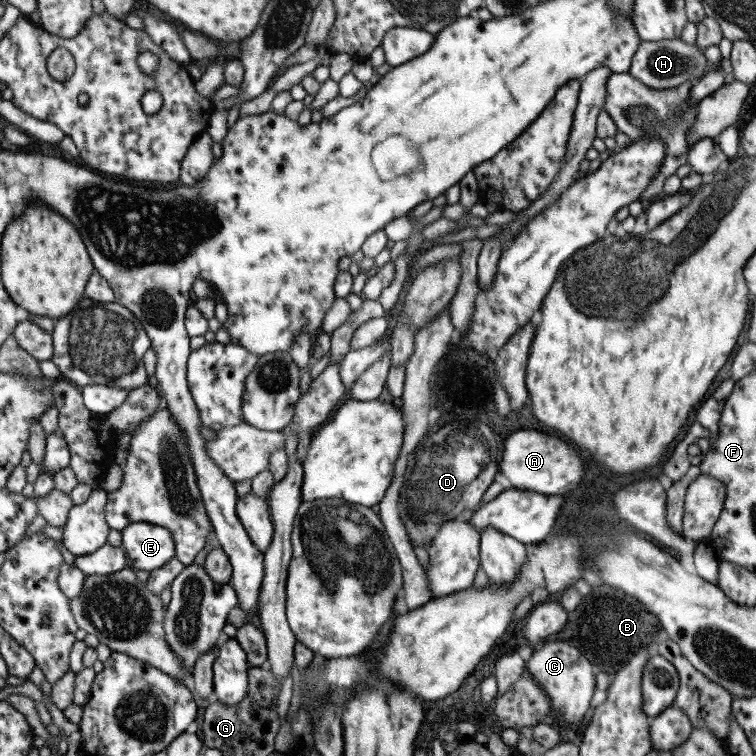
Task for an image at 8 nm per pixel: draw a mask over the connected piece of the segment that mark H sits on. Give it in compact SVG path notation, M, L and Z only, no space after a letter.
M681 39L671 40L658 40L653 42L639 41L636 51L633 53L628 73L639 80L641 84L654 89L670 89L687 82L688 80L693 81L693 84L700 78L703 77L709 70L721 70L721 63L709 64L705 58L704 53L698 51L698 46L693 44L687 44Z

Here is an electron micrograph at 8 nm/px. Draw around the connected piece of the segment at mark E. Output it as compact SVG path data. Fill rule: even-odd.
M131 523L123 528L120 534L121 548L127 552L133 570L154 571L175 556L174 542L166 528L149 523Z

